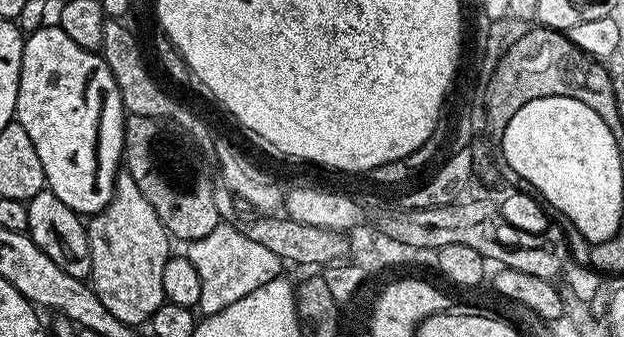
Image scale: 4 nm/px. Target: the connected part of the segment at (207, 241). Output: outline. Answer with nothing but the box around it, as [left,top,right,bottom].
[186,225,281,316]

